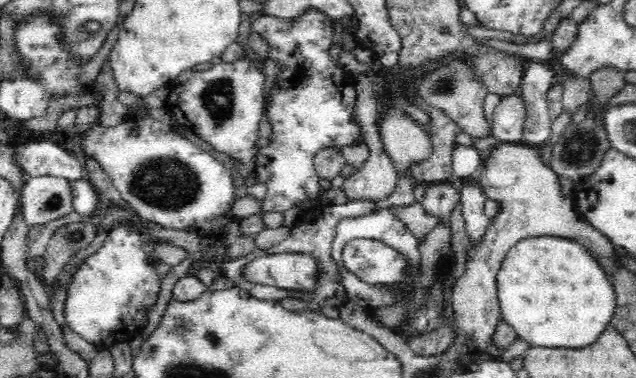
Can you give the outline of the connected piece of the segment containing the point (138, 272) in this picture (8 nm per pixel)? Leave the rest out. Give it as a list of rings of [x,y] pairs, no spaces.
[[[116,227],[109,231],[103,245],[86,258],[72,275],[65,299],[65,319],[67,326],[99,349],[109,348],[116,343],[128,341],[137,344],[141,331],[146,325],[146,315],[152,311],[161,291],[160,277],[149,255],[142,248],[139,233],[128,227]]]

